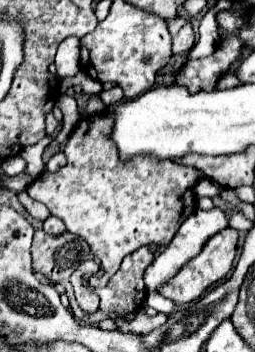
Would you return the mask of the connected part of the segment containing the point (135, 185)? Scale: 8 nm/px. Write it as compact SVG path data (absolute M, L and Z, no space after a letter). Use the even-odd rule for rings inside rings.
M107 113L87 115L73 129L63 153L67 155L67 165L57 173L41 173L29 187L27 193L35 201L41 201L51 215L63 219L69 233L83 237L91 247L95 257L99 257L103 267L103 282L107 283L119 269L125 255L133 253L141 245L155 243L167 247L185 219L185 197L195 197L193 187L201 179L201 173L195 167L179 165L175 161L157 161L153 157L139 157L127 163L121 163L117 157L115 145L107 139L111 131L111 119Z

